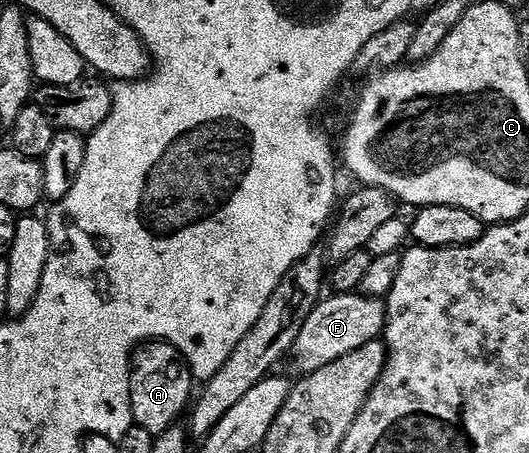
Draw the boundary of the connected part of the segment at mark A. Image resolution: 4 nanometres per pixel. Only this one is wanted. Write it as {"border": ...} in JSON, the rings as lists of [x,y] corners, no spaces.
{"border":[[[147,341],[141,344],[130,356],[130,404],[132,405],[134,426],[148,429],[148,433],[152,433],[156,437],[163,435],[169,427],[175,426],[179,422],[178,418],[182,414],[182,418],[187,414],[192,403],[192,396],[195,394],[194,386],[196,386],[196,380],[190,372],[189,365],[186,364],[185,357],[171,343]]]}

